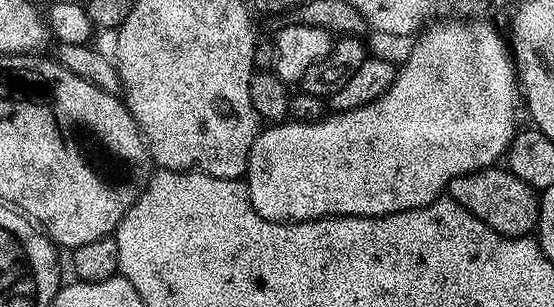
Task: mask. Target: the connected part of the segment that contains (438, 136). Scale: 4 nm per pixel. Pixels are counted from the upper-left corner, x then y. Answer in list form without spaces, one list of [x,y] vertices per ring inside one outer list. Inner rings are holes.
[[[448,20],[445,24],[429,23],[419,33],[416,45],[412,53],[396,69],[396,77],[392,85],[377,98],[361,108],[350,108],[337,111],[336,116],[329,115],[319,120],[289,119],[287,122],[276,122],[257,135],[252,149],[248,155],[248,171],[246,183],[248,185],[248,197],[267,220],[279,220],[281,222],[295,222],[297,220],[322,220],[329,216],[389,216],[395,212],[405,212],[411,208],[421,208],[430,202],[441,199],[445,195],[448,183],[454,178],[465,176],[471,172],[481,172],[484,168],[493,167],[496,160],[505,155],[513,136],[518,131],[516,125],[516,107],[522,104],[522,93],[516,75],[516,65],[510,55],[509,45],[496,33],[492,24],[484,20],[476,20],[473,24],[463,24],[460,20]]]

